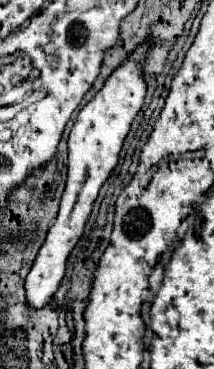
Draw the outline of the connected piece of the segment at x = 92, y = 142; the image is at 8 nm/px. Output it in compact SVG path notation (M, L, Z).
M140 44L128 56L126 64L116 68L112 72L112 76L106 80L104 88L78 112L78 118L76 118L70 138L68 138L68 156L70 156L68 180L66 180L66 190L62 194L60 212L58 212L54 226L50 226L46 242L40 248L38 258L26 278L26 298L28 298L28 306L32 310L38 310L38 308L46 306L48 302L52 302L52 298L60 286L60 280L66 272L66 260L82 236L84 224L92 212L92 204L98 196L98 190L104 184L104 180L110 176L112 168L116 166L118 154L120 154L122 142L130 130L130 124L144 104L146 84L142 80L140 70L142 70L142 60L144 60L146 52L148 52L148 44Z

